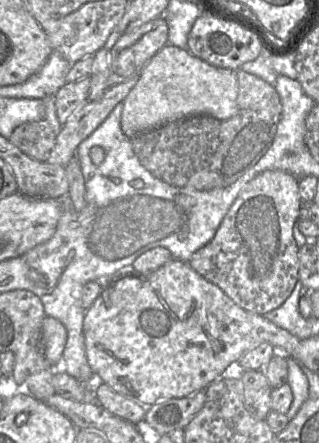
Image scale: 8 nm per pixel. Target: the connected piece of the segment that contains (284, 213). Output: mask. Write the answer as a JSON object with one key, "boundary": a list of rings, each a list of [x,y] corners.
{"boundary":[[[279,170],[257,175],[240,191],[213,239],[197,250],[188,262],[195,272],[219,287],[236,305],[248,312],[263,316],[280,307],[299,281],[299,247],[293,236],[293,226],[302,202],[298,181],[290,173]]]}

